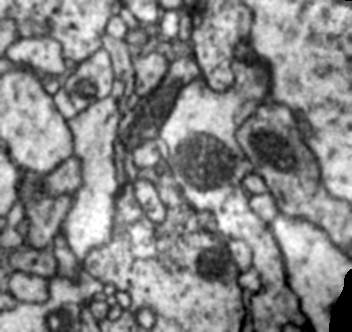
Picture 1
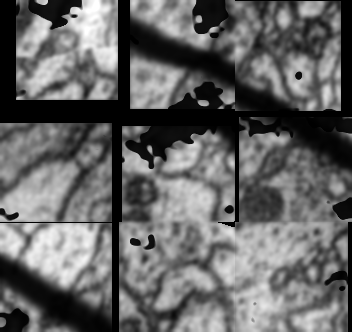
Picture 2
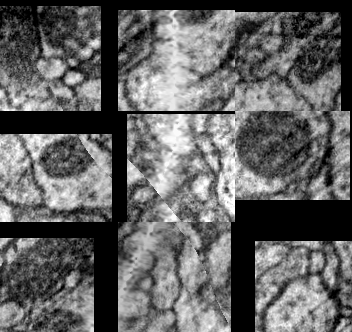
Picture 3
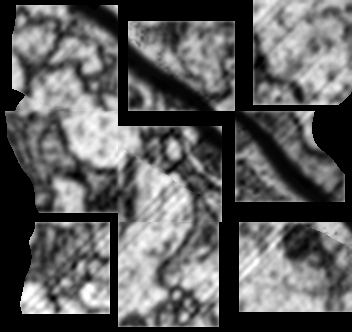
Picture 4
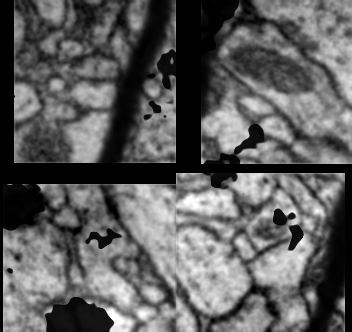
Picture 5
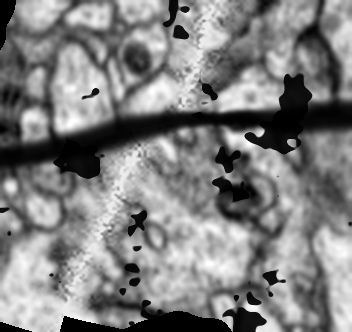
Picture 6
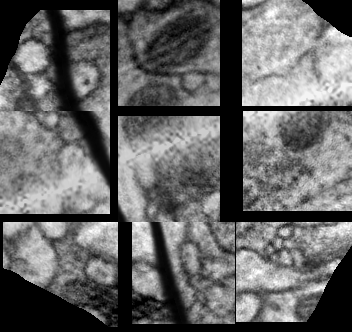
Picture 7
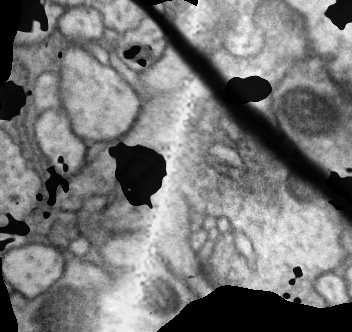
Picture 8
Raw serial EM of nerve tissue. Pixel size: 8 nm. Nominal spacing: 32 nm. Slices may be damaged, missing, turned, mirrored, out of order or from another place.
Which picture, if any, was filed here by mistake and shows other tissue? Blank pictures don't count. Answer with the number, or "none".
3

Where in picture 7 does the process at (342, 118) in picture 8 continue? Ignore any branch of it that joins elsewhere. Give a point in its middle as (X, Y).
(194, 34)

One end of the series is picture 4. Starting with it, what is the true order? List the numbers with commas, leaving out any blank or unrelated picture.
4, 2, 1, 5, 6, 8, 7

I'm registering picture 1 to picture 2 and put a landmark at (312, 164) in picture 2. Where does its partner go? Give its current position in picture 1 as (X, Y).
(169, 223)

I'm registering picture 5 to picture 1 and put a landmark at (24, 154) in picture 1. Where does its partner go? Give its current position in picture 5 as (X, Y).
(201, 300)

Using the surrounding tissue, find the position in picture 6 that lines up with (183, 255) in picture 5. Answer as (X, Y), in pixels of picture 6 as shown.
(59, 73)

